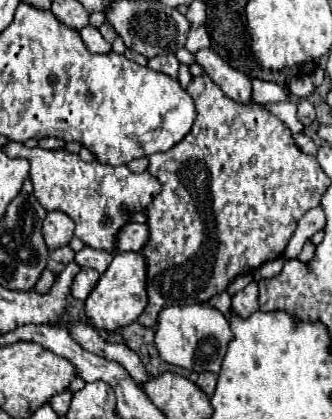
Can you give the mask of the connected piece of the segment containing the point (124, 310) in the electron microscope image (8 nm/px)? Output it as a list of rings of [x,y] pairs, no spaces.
[[[140,252],[114,254],[112,264],[100,276],[96,288],[86,298],[86,314],[92,326],[96,326],[98,330],[118,330],[138,320],[138,316],[144,312],[148,304],[146,270],[148,270],[148,262],[144,262],[144,256]]]

